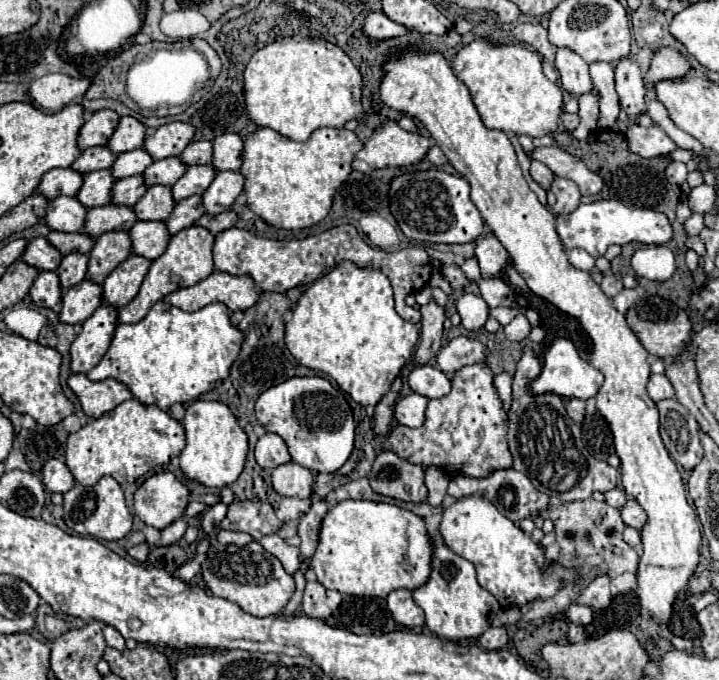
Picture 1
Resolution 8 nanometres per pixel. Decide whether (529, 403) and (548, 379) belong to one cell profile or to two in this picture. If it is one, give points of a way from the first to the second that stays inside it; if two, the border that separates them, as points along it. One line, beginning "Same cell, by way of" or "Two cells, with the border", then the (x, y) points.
Two cells, with the border (542, 358), (542, 370), (536, 379), (530, 383), (530, 391), (534, 395), (556, 393), (556, 395), (566, 399)

